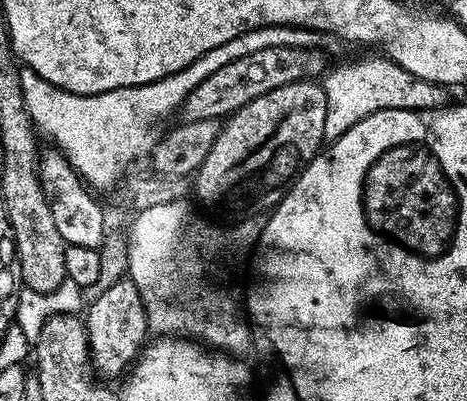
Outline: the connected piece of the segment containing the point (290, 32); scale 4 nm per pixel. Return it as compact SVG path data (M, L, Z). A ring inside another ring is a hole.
M289 26L254 28L225 42L225 46L217 46L217 50L209 50L209 54L201 54L201 58L197 58L197 62L189 62L185 70L177 70L157 82L118 88L92 96L78 96L76 92L55 88L49 82L45 82L41 74L23 66L19 68L21 94L25 98L25 106L31 115L32 125L42 135L44 132L64 156L77 162L79 175L88 185L98 190L98 188L107 188L110 184L118 185L121 177L134 165L131 163L138 156L150 157L161 135L160 129L155 129L155 123L170 112L171 115L178 113L185 98L189 98L189 90L205 82L209 74L221 70L221 66L233 62L233 58L245 58L245 54L265 50L265 46L326 49L327 43L329 37L326 32L311 32L308 28Z

